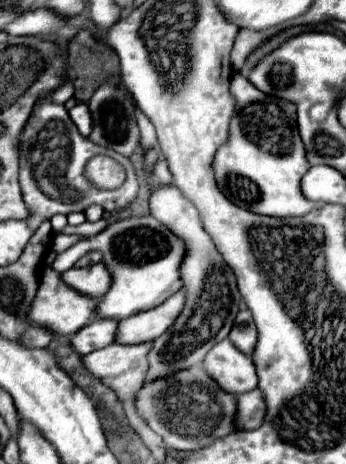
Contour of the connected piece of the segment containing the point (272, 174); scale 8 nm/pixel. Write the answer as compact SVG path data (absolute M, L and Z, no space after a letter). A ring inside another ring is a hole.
M242 74L230 80L230 92L236 100L228 140L216 150L212 170L220 192L236 206L266 216L304 216L306 212L324 206L310 202L300 192L300 176L310 168L306 162L304 144L296 126L296 104L260 92Z

